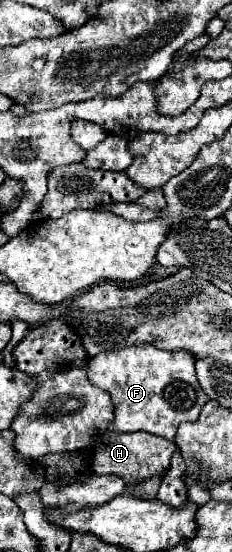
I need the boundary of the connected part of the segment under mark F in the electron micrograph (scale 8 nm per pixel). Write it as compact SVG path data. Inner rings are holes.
M136 343L90 357L86 369L88 381L112 397L114 421L108 425L108 431L146 431L172 441L178 425L196 421L202 405L208 401L196 379L194 359L184 351L166 353L150 343Z

